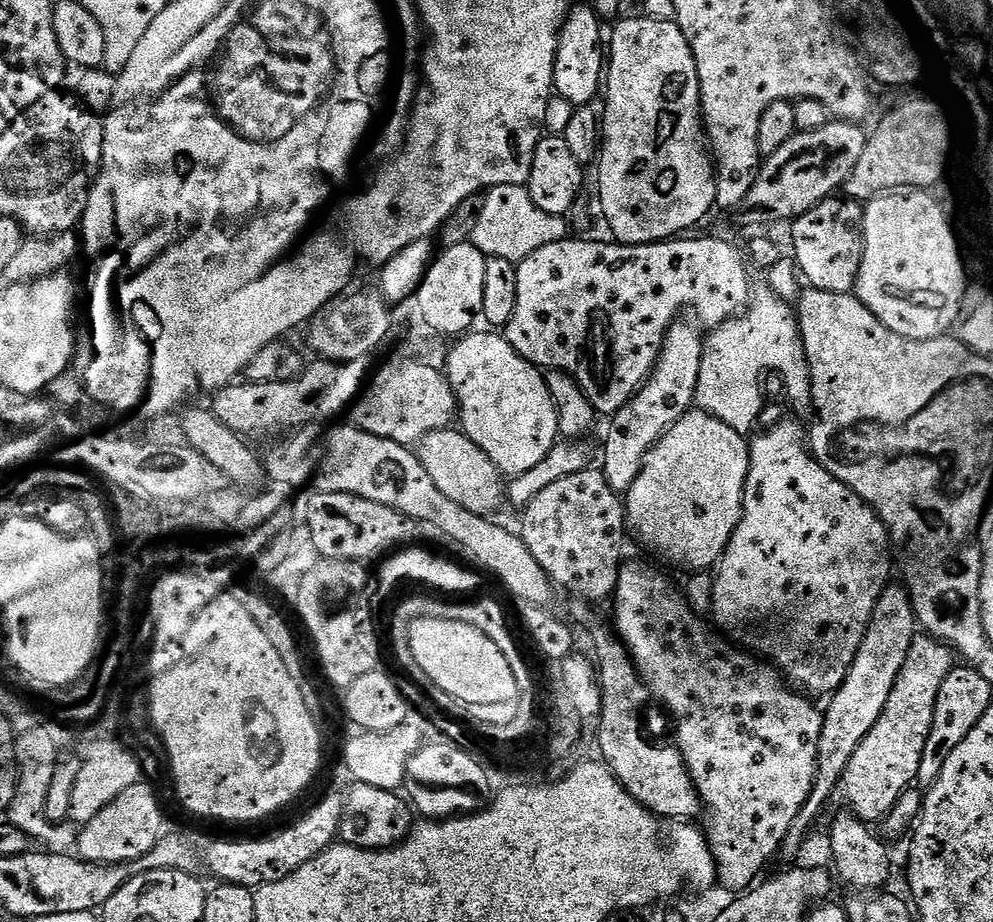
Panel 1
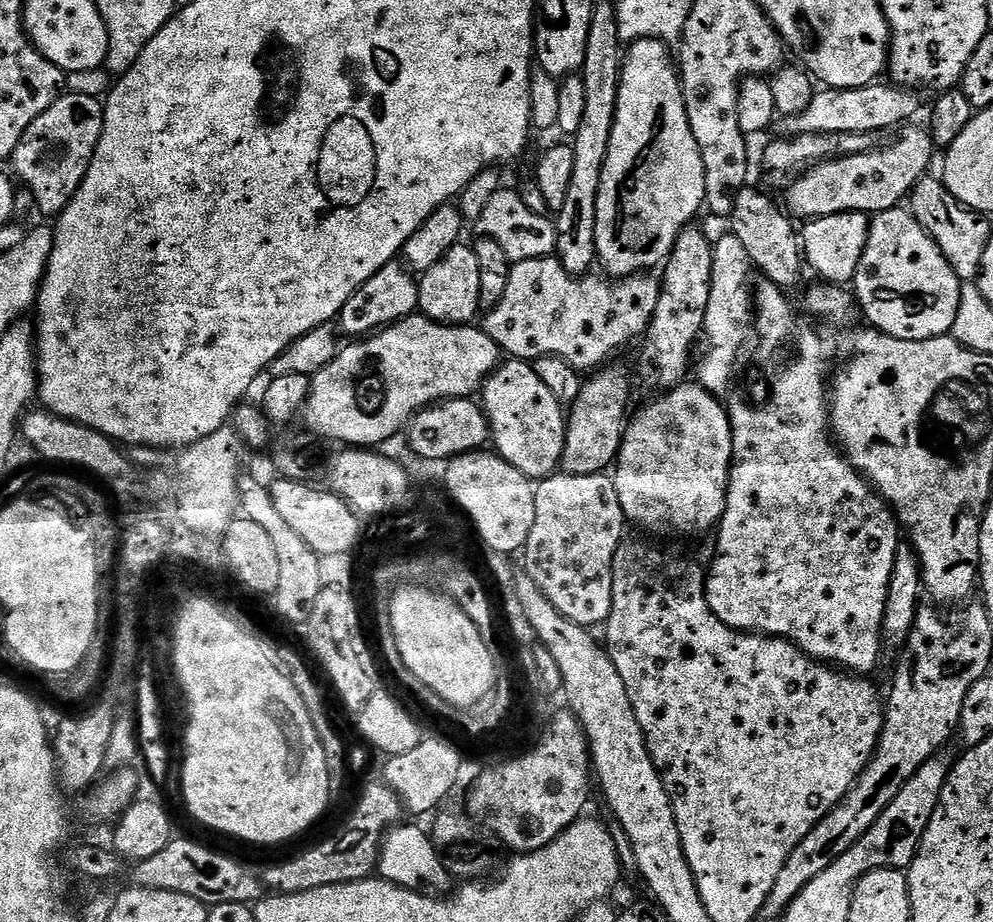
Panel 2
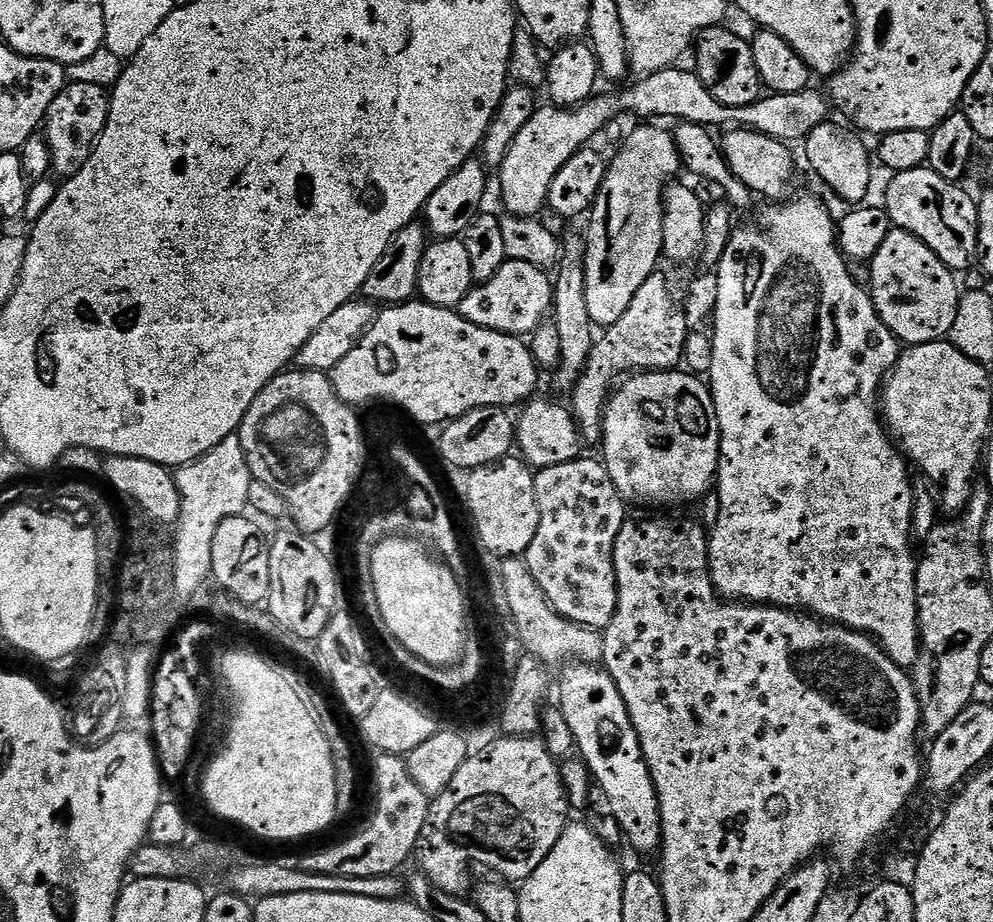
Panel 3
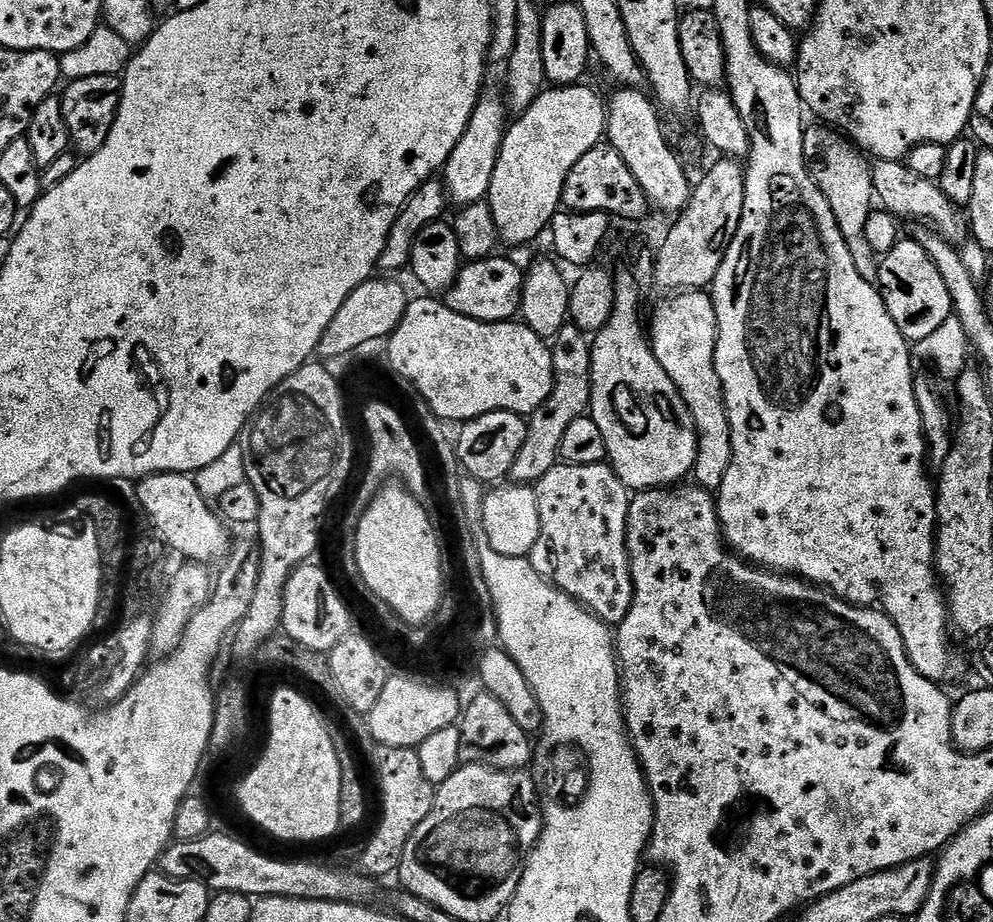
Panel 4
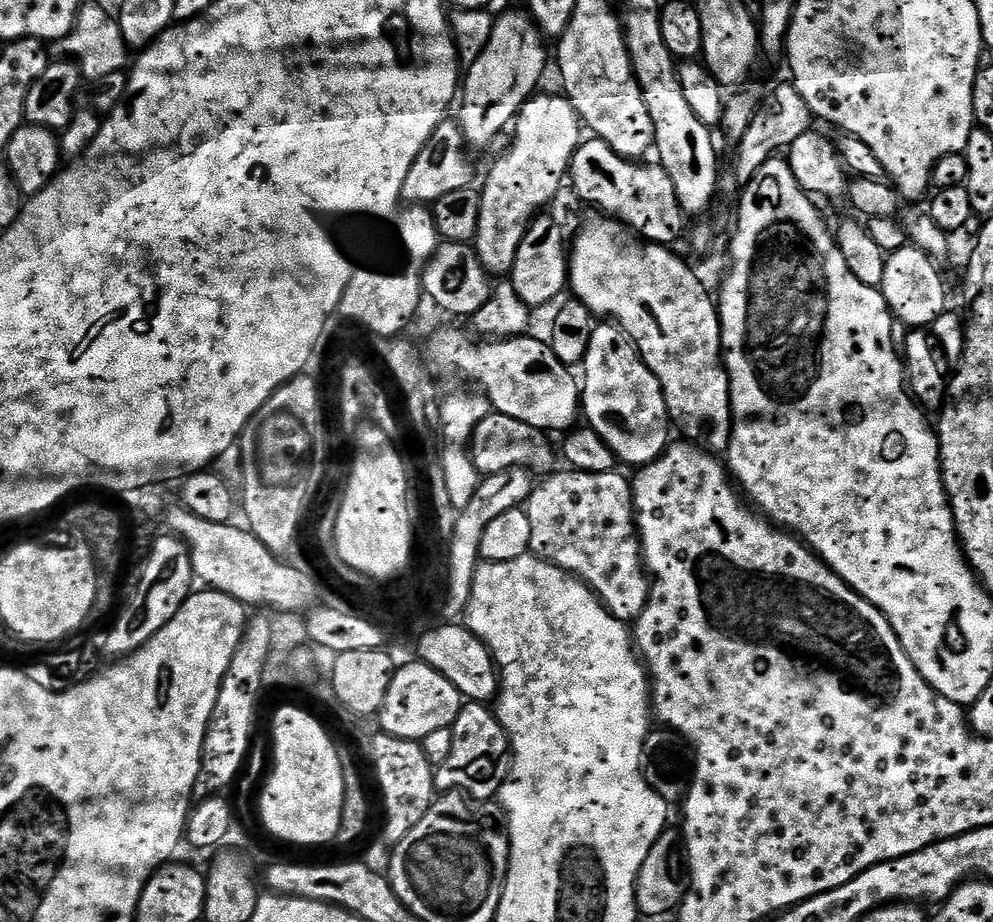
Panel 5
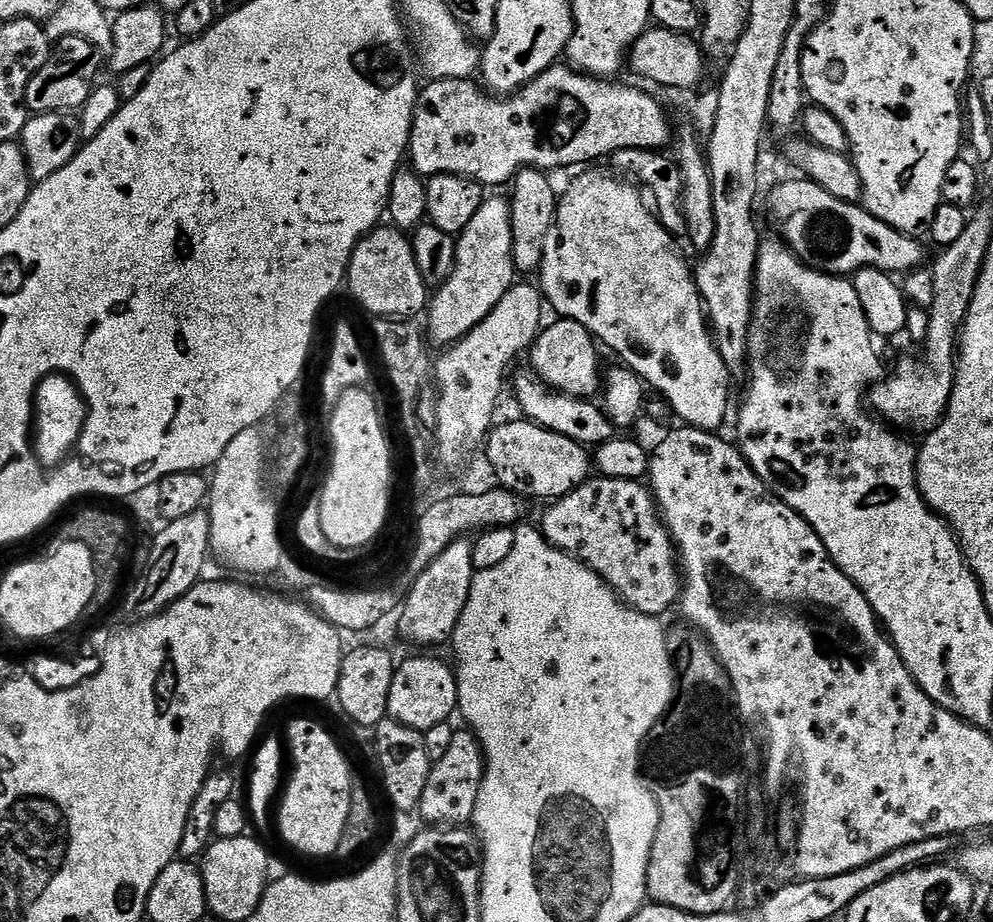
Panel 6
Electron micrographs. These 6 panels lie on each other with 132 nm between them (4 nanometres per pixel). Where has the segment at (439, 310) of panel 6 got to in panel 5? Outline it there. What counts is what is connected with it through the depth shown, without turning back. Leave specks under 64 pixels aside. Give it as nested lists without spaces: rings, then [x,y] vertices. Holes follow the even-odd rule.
[[[541,94],[533,95],[521,108],[514,122],[514,129],[516,128],[514,140],[510,148],[495,162],[486,178],[484,188],[481,187],[480,190],[480,217],[474,247],[482,266],[489,274],[511,273],[514,258],[518,254],[518,246],[522,246],[526,230],[538,213],[549,205],[556,192],[563,187],[571,169],[573,155],[582,143],[584,128],[571,101],[562,94],[557,96]]]

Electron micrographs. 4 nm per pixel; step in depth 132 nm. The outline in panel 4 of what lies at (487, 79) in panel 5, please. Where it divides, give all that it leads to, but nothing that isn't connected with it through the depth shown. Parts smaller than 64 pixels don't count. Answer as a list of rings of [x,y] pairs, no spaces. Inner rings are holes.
[[[488,90],[481,95],[474,114],[470,114],[466,134],[462,134],[458,146],[454,146],[454,154],[450,154],[442,169],[442,183],[447,199],[451,203],[453,200],[457,209],[485,199],[490,190],[499,150],[503,146],[505,131],[510,124],[510,113],[506,107],[505,97],[499,91],[497,92]]]

